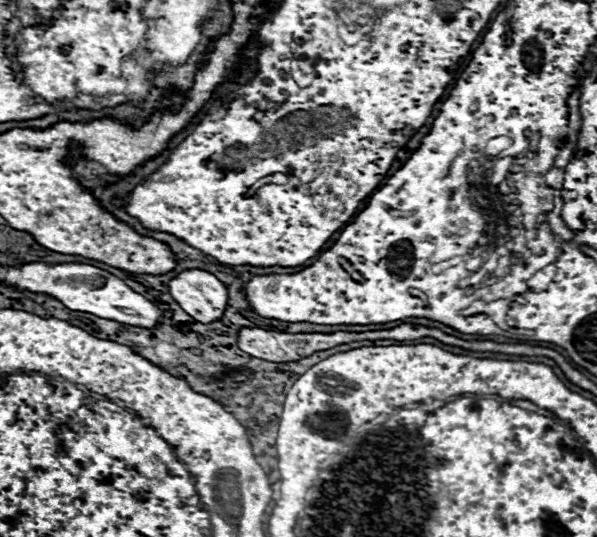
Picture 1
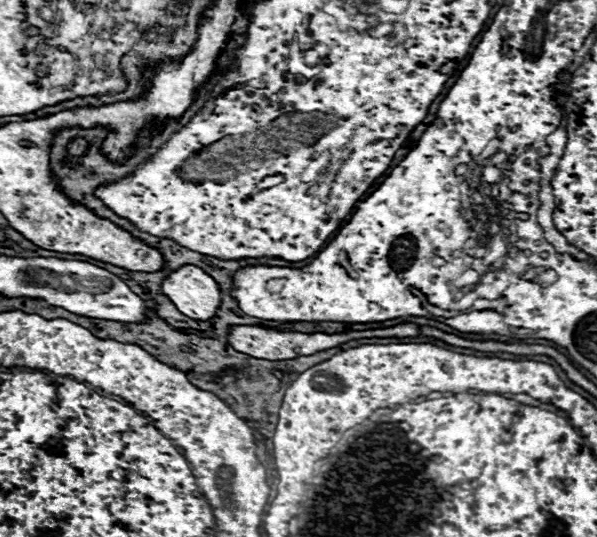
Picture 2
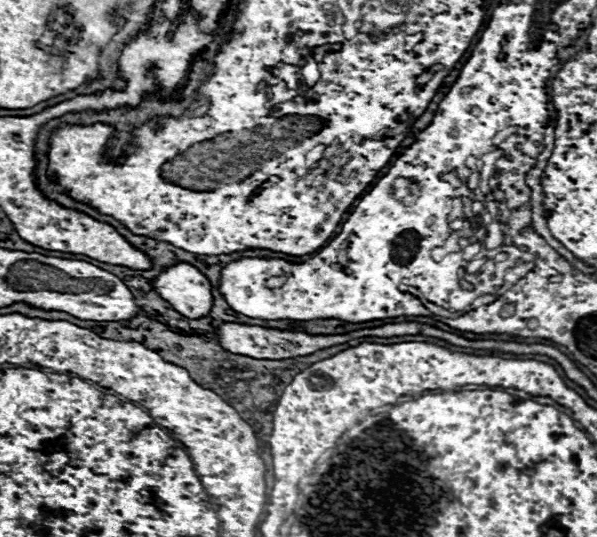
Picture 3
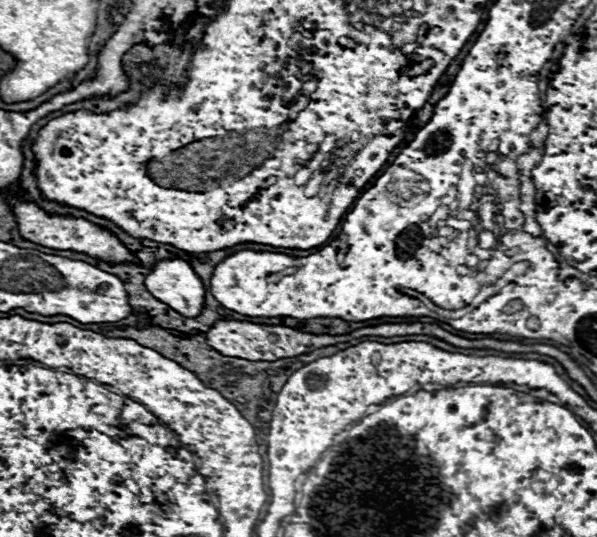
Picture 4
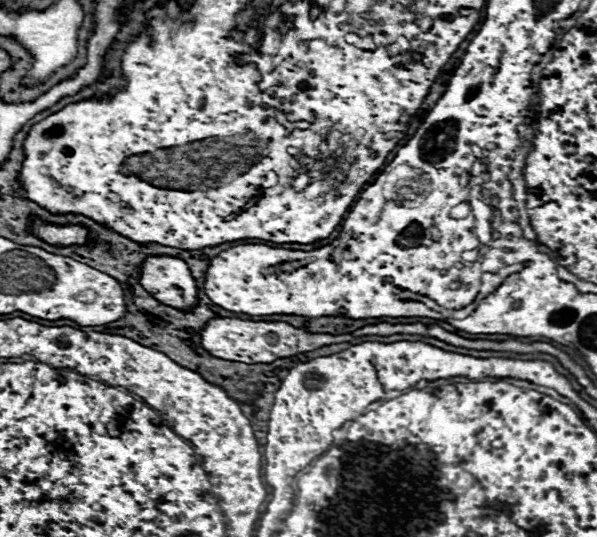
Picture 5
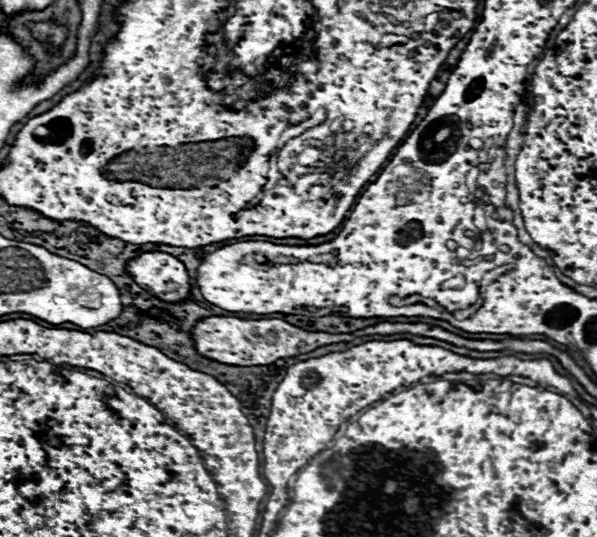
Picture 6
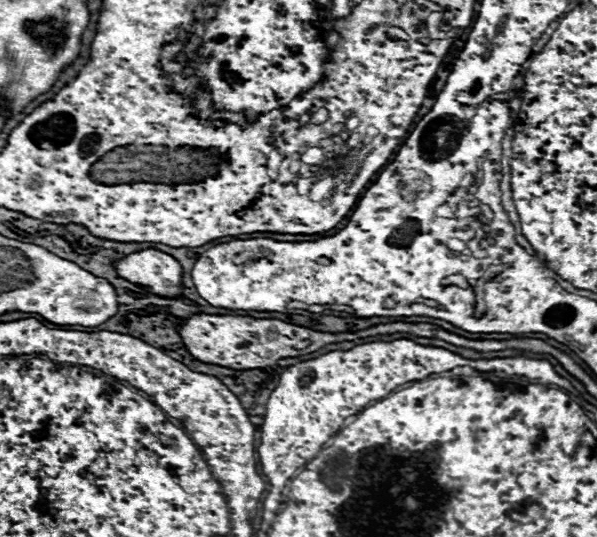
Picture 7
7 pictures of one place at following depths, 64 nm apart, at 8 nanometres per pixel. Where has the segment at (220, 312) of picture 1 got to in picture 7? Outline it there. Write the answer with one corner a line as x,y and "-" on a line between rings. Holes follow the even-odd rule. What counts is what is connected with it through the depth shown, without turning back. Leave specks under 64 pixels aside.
142,250
134,252
116,264
118,276
132,284
150,288
156,296
178,298
182,296
182,266
166,252

